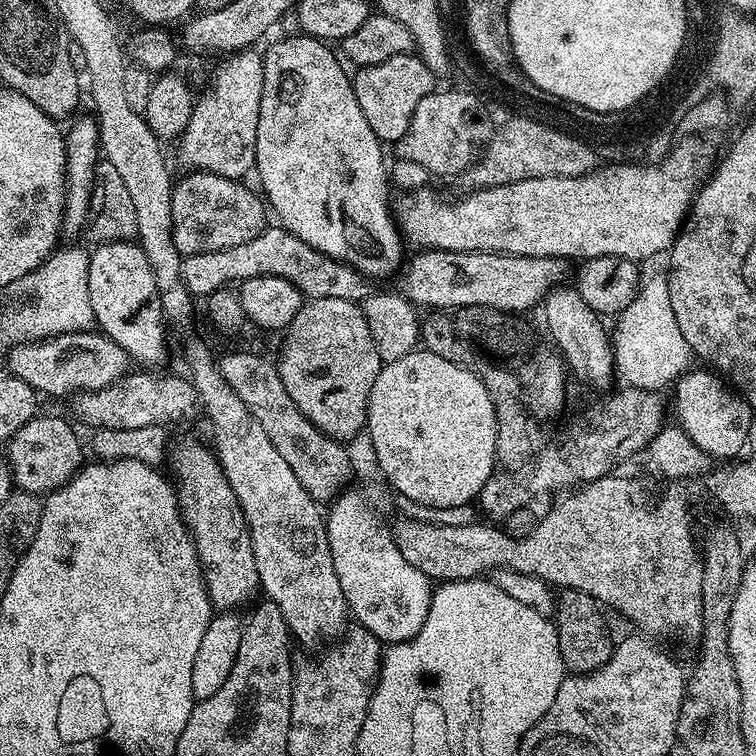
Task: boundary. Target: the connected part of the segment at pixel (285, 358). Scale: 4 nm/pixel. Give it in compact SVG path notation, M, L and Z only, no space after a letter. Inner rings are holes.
M320 298L305 301L298 314L294 316L284 332L284 345L280 348L280 360L275 361L278 374L282 378L282 386L290 398L294 398L294 406L305 418L322 434L332 440L349 442L356 435L365 431L368 423L368 404L364 392L360 392L360 400L352 396L352 392L338 392L330 394L320 388L320 374L312 376L314 362L320 366L320 360L314 360L314 352L320 350L340 350L338 344L350 344L346 348L358 348L362 354L366 344L376 344L366 322L363 307L353 300L340 298ZM332 344L332 346L328 346ZM336 344L336 346L334 346Z

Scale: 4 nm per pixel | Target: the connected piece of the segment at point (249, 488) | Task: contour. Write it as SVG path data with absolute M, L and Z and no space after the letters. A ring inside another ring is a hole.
M192 340L184 348L184 356L188 359L187 375L196 387L196 393L200 395L203 415L208 415L208 420L212 423L211 443L214 445L216 458L238 498L240 509L244 511L263 595L280 607L282 618L286 618L288 623L288 631L299 647L301 644L304 648L319 649L333 638L339 637L350 624L348 603L342 594L342 582L338 582L338 574L334 574L334 558L330 554L325 513L317 500L304 489L302 482L298 482L294 470L290 470L288 463L282 459L282 454L274 450L274 442L270 442L258 418L250 414L238 394L234 394L232 387L224 381L217 357L212 357L211 350L202 341Z

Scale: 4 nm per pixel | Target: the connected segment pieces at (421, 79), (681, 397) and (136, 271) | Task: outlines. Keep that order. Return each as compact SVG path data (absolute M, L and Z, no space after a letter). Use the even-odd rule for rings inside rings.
M407 52L386 58L386 62L378 62L374 66L356 68L352 76L352 89L354 98L358 98L358 106L362 106L366 122L370 122L370 130L374 130L376 137L385 145L395 145L406 134L410 120L414 118L414 110L418 110L418 102L422 102L422 98L437 87L436 80L426 62Z
M689 370L676 381L674 385L674 391L676 391L676 416L678 419L678 427L689 436L689 438L694 441L694 443L703 450L703 452L709 456L709 458L716 458L716 456L734 456L730 458L736 458L741 455L740 451L745 451L746 445L748 443L748 431L750 430L750 422L754 418L753 409L748 407L747 400L741 398L715 371L703 370L704 372L695 372L695 370Z
M110 240L97 245L89 258L90 305L95 327L118 342L129 361L137 360L137 365L148 370L159 369L156 367L168 356L168 340L164 337L166 321L150 262L139 243L131 240Z

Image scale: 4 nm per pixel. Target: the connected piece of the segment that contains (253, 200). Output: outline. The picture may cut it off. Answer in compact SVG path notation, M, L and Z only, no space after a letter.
M194 170L186 175L188 176L182 180L175 181L172 190L172 237L174 246L179 250L181 257L190 254L210 254L214 250L230 250L230 246L250 242L250 238L258 238L258 234L264 232L269 223L269 213L266 211L265 201L259 195L256 197L246 185L232 180L236 178L231 175L219 172Z

